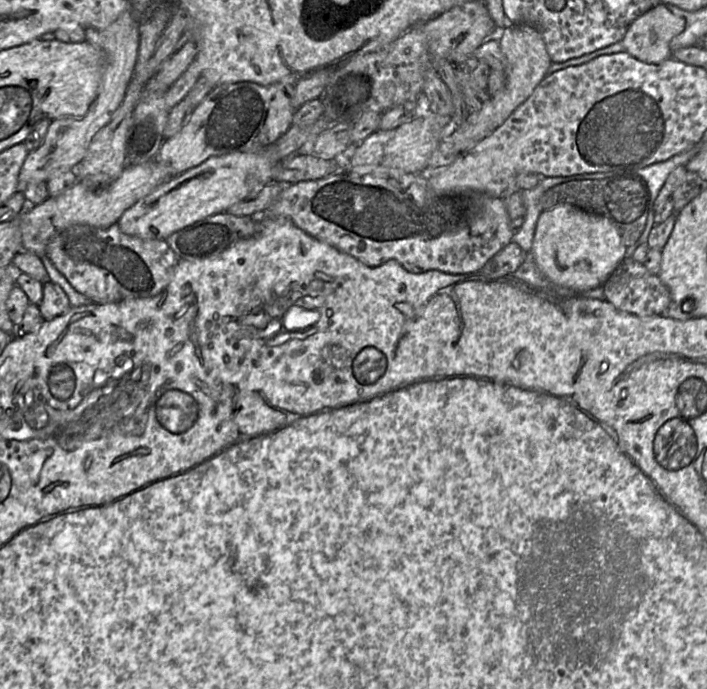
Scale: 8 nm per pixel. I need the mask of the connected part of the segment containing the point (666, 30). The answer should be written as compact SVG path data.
M659 3L629 25L621 42L625 51L639 61L661 63L671 58L669 43L684 27L684 18Z

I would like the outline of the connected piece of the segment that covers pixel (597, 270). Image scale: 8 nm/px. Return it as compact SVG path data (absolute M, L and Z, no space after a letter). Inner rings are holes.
M559 205L539 216L529 253L553 282L574 290L588 290L603 286L625 251L619 232L608 218L576 206Z

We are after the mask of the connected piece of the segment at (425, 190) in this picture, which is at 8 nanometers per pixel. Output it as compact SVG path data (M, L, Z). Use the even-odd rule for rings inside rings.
M345 169L321 179L284 185L264 214L287 219L310 236L372 267L393 259L413 273L428 270L450 274L472 273L513 242L515 230L511 227L504 197L479 191L437 194L420 173L390 175Z

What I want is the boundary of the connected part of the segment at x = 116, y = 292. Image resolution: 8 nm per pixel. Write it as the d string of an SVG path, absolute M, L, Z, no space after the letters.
M117 223L107 228L73 225L50 241L46 256L76 291L98 304L158 295L169 284L179 261L164 239L125 234Z

